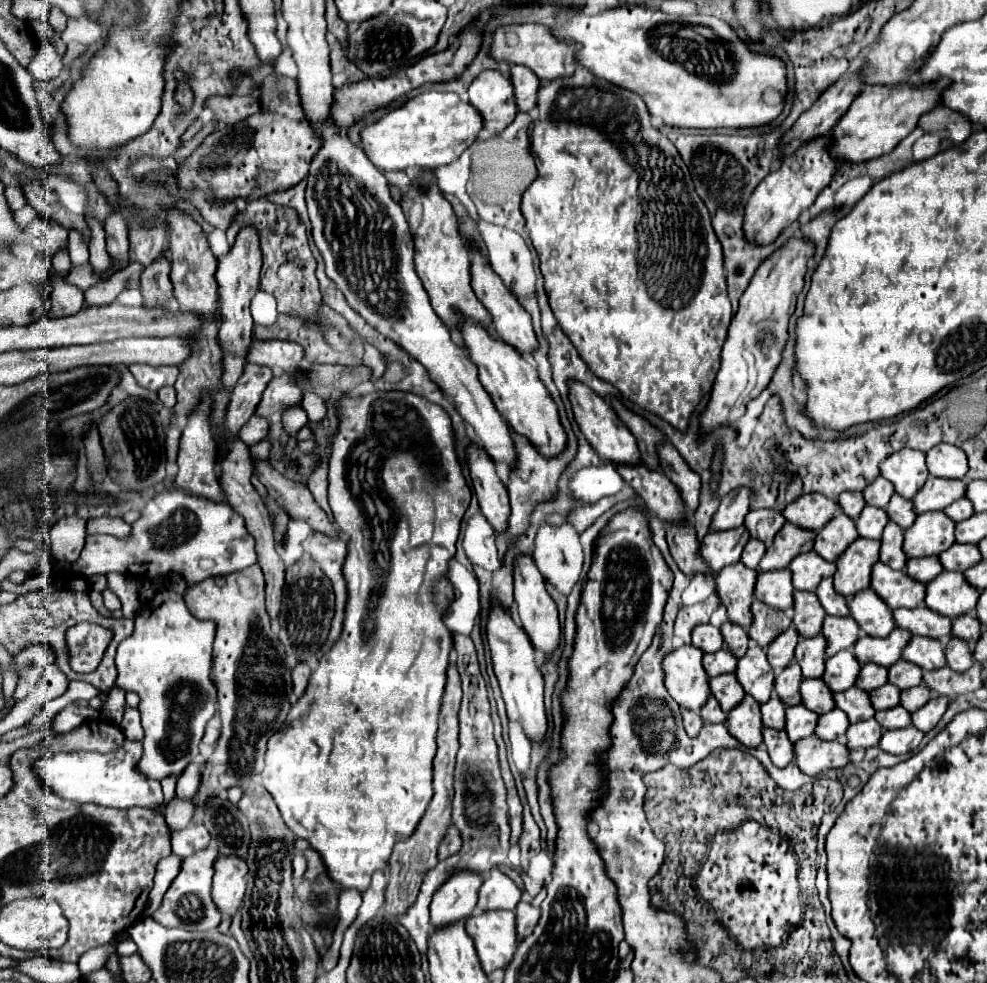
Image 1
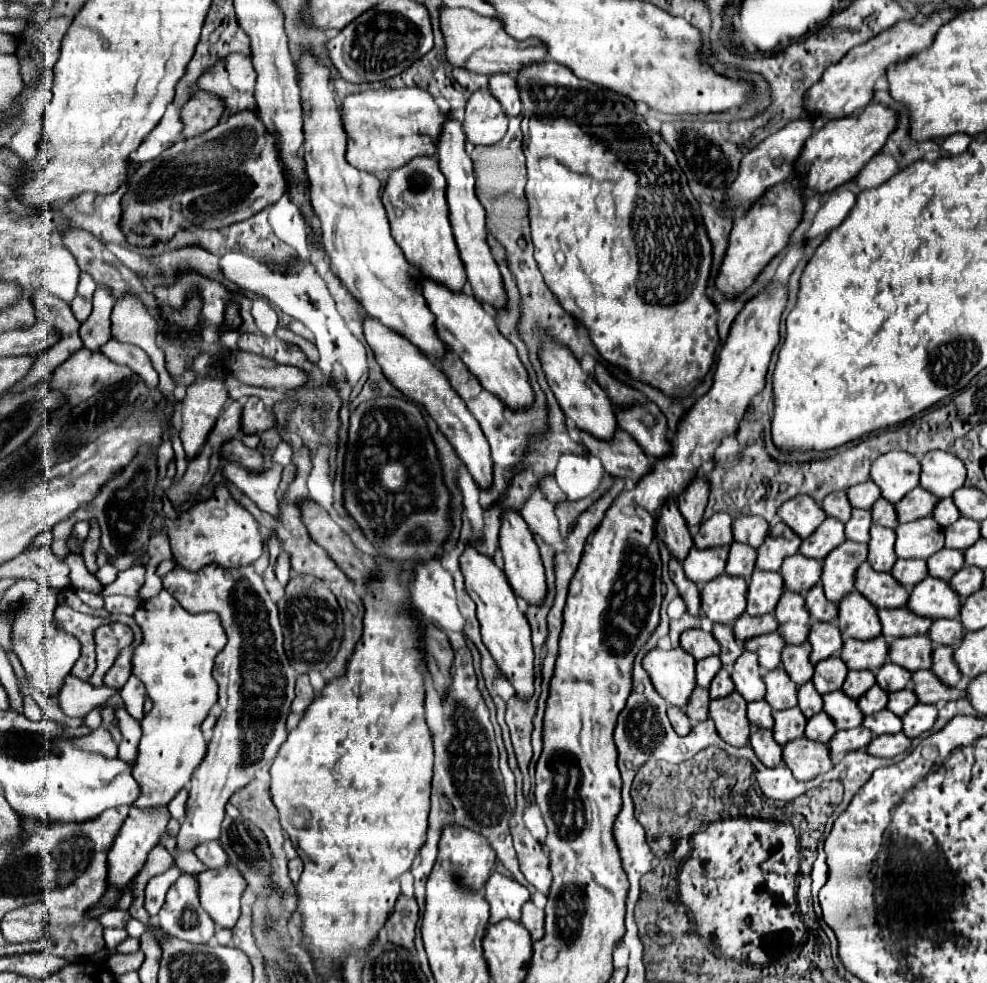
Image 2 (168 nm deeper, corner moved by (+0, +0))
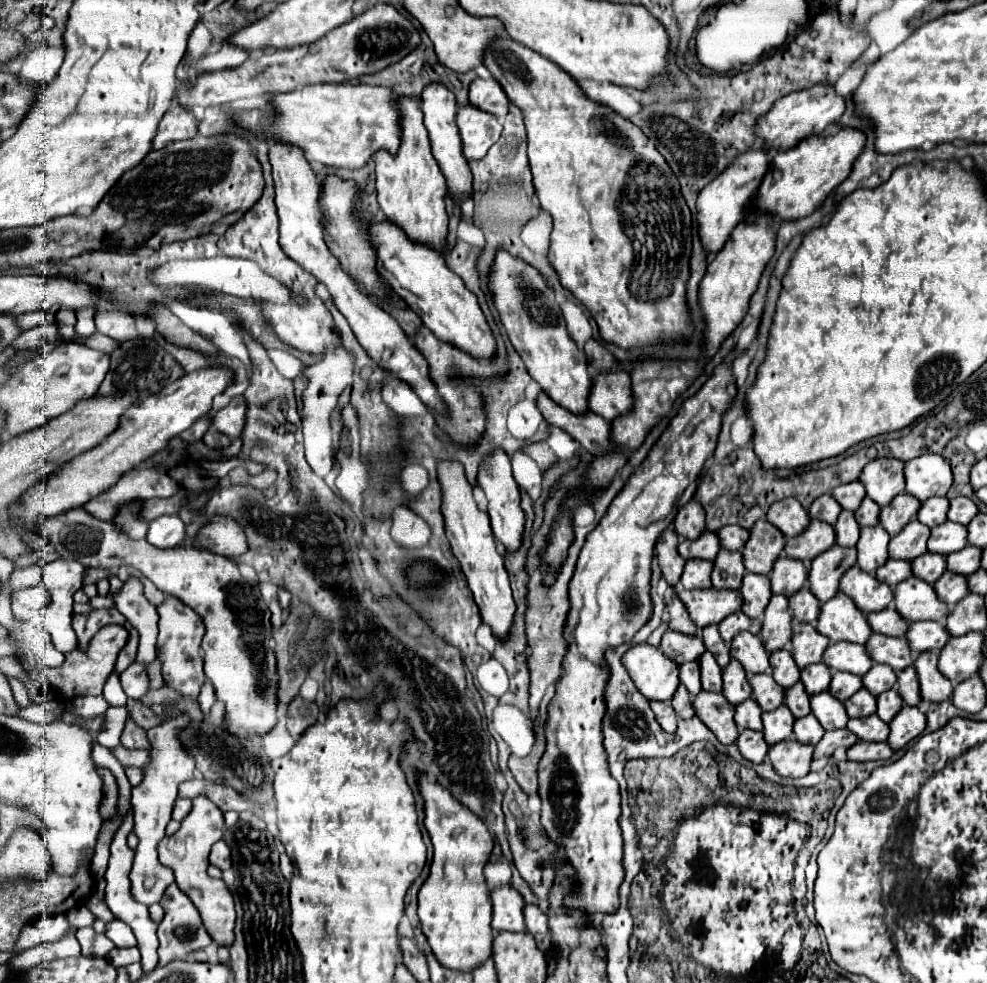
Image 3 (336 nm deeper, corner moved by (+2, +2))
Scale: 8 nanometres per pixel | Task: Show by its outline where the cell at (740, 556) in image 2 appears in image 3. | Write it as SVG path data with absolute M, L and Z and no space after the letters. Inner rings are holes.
M720 550L718 556L714 558L714 568L712 568L710 580L712 580L712 586L718 590L724 590L724 588L736 590L736 588L740 588L744 572L746 570L744 570L740 552Z

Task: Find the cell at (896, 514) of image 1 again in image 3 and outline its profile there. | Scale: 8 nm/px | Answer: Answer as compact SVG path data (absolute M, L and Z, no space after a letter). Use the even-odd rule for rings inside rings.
M864 498L860 508L854 512L854 516L856 516L856 522L860 526L876 526L878 524L878 512L880 512L880 506L874 504L874 500Z

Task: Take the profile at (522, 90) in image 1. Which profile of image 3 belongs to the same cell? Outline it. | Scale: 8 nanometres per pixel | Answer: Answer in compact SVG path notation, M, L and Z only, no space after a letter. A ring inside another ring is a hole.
M476 78L468 88L468 104L496 116L504 118L508 114L508 96L502 92L502 86L492 78Z

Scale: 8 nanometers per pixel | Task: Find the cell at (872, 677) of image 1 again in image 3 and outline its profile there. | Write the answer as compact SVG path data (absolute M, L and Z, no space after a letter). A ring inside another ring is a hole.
M836 672L834 676L832 676L832 682L830 682L830 686L828 686L828 692L834 696L834 698L838 698L840 702L844 702L844 700L848 700L854 692L858 692L862 688L862 678L860 676L850 676L848 672L844 674L844 672Z

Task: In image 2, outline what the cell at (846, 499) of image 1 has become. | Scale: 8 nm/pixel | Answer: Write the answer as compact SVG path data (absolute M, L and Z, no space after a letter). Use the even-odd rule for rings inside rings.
M844 490L828 494L822 502L822 508L826 510L826 514L830 514L834 518L840 518L842 522L848 522L848 518L852 516L852 506L850 506L848 496L846 496Z

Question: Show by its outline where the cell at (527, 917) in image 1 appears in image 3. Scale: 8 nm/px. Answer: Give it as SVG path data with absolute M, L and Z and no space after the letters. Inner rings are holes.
M526 906L524 908L524 918L526 918L526 930L540 944L550 934L550 930L548 930L548 916L538 906Z

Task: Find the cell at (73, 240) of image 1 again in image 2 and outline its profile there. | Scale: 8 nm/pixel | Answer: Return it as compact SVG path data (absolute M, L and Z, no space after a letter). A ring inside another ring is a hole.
M80 272L80 282L78 282L78 294L84 296L84 298L92 298L94 294L94 288L96 288L96 282L92 280L90 274L86 272Z

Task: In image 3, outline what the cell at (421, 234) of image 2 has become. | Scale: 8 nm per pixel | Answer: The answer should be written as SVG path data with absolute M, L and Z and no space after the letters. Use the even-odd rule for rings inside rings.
M398 96L398 112L400 112L398 124L402 130L398 152L392 156L388 150L378 150L374 154L378 202L384 216L390 222L404 228L412 240L442 250L444 238L448 234L448 214L444 202L448 186L438 168L438 162L432 156L418 100L410 96Z

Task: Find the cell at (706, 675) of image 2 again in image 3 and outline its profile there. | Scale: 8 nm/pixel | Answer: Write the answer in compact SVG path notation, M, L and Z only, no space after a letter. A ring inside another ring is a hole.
M686 662L680 666L680 684L684 684L688 688L690 698L694 698L702 690L698 662Z

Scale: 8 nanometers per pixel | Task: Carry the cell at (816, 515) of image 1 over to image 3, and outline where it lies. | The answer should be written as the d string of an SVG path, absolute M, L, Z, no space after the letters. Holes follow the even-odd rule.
M794 498L774 502L766 512L766 520L774 524L786 538L794 538L798 532L804 532L806 524L810 522L808 512Z

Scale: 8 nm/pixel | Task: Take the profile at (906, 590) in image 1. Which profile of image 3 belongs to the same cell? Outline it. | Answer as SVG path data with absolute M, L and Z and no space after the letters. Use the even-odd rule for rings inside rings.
M858 566L848 568L848 572L840 580L838 592L852 598L856 608L864 614L888 608L894 600L892 588L888 584L878 584L872 574L862 572Z

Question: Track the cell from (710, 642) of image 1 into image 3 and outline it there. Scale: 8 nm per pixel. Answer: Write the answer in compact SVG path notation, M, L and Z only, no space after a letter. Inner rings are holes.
M666 630L660 640L660 650L676 664L684 664L690 660L698 660L698 656L706 650L702 648L702 640L698 636L682 636L678 632Z

